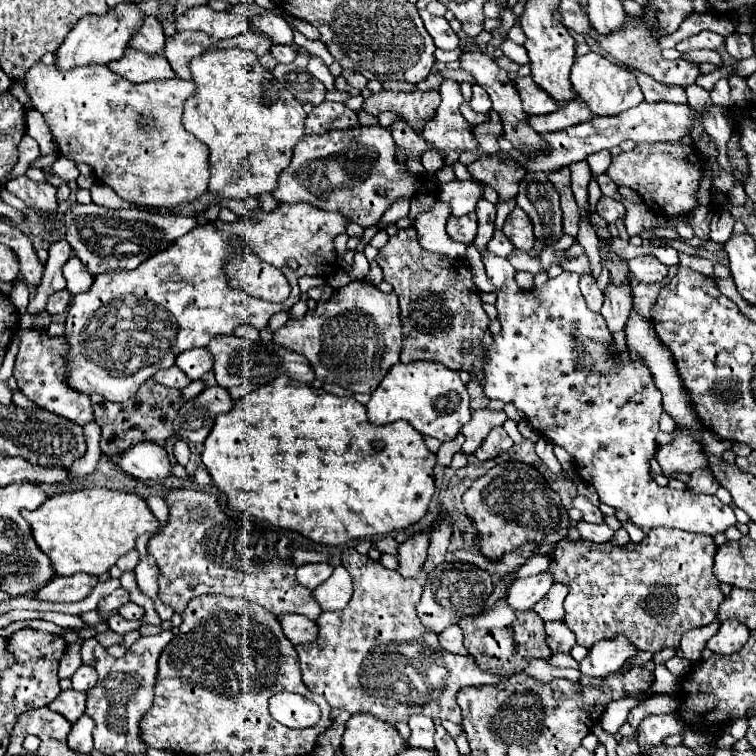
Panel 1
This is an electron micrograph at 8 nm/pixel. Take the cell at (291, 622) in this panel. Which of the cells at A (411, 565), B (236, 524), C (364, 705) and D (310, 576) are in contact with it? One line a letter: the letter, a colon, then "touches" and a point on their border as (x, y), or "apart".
A: apart
B: touches (298, 614)
C: touches (315, 639)
D: apart

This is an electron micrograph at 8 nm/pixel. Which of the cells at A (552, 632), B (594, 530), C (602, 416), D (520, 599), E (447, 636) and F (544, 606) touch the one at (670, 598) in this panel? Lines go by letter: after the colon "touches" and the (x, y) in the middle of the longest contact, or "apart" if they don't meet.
A: touches (570, 629)
B: touches (593, 541)
C: touches (683, 529)
D: touches (552, 574)
E: apart
F: touches (565, 597)

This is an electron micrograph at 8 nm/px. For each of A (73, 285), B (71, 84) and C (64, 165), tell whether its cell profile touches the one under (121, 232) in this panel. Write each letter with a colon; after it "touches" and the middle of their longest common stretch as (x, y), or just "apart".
A: touches (83, 263)
B: touches (143, 207)
C: apart

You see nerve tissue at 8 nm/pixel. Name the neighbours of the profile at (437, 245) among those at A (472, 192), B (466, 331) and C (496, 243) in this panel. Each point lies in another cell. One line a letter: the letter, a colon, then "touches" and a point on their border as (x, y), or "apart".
A: touches (447, 204)
B: touches (432, 251)
C: apart

